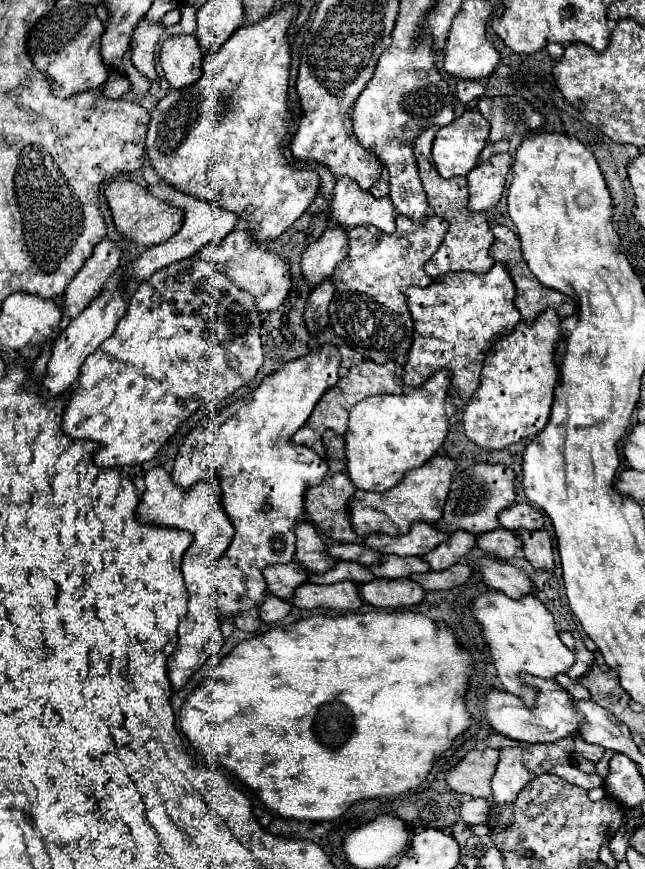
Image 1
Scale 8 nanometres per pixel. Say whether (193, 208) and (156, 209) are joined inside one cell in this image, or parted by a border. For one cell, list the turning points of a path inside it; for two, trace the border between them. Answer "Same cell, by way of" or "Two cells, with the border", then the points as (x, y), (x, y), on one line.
Two cells, with the border (147, 186), (148, 190), (154, 193), (154, 196), (160, 197), (162, 200), (168, 201), (168, 204), (184, 210), (182, 227), (172, 237)

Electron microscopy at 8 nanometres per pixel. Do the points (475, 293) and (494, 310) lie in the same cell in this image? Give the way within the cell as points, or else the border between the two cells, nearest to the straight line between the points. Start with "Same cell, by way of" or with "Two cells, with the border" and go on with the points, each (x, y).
Same cell, by way of (485, 301)

